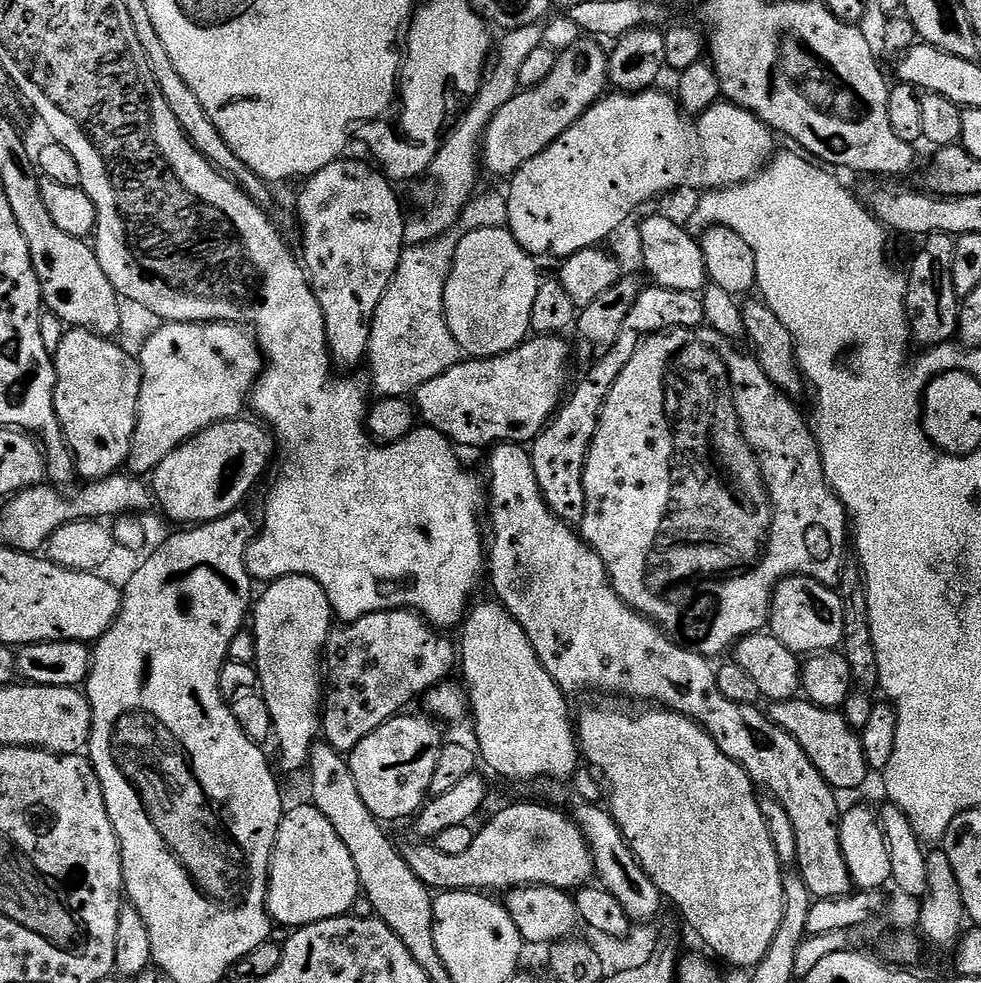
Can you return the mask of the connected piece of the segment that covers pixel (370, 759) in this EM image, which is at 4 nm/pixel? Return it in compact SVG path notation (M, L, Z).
M424 714L408 715L393 716L378 726L374 734L366 734L346 756L362 802L381 822L413 817L424 806L434 782L438 754L446 743L446 737L440 733L441 725L435 719Z

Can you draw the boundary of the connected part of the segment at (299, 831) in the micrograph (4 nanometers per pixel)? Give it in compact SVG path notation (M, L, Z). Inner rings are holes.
M311 803L289 807L278 826L268 874L268 914L273 921L295 930L314 922L347 916L355 909L360 895L354 858L350 858L350 850L346 850L346 842L338 838L334 826L330 826Z

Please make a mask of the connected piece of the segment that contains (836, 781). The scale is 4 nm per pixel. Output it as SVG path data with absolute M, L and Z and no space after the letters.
M806 698L777 700L769 703L766 714L782 730L786 730L806 750L806 758L818 766L818 774L826 778L833 790L860 788L870 777L866 754L862 750L860 733L846 722L843 711L835 708L819 708Z

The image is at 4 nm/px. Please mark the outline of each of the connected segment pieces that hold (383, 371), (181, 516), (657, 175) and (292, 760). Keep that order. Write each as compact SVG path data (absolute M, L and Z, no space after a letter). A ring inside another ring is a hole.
M459 231L445 232L425 244L405 247L401 254L397 270L374 311L366 355L366 365L372 371L371 387L376 387L381 397L411 397L423 384L446 374L462 359L444 313L444 291L460 238Z
M255 419L224 420L221 424L210 426L202 430L185 444L180 444L152 473L150 473L150 487L155 503L172 520L177 520L180 526L195 526L207 524L210 520L217 520L229 516L241 507L240 504L252 492L252 487L260 480L260 475L268 468L268 459L273 459L274 444L270 439L270 432L263 423Z
M645 90L642 92L621 92L613 91L611 94L605 94L600 97L596 103L591 104L586 110L586 114L582 114L582 118L578 118L578 122L574 122L574 126L570 126L566 130L566 134L562 134L556 139L550 147L542 150L542 154L538 154L534 158L530 158L530 162L517 170L510 178L512 184L506 188L508 197L508 222L507 229L512 233L515 240L521 244L524 249L532 253L533 257L540 256L560 256L559 258L567 258L581 252L587 248L594 248L603 245L607 236L612 236L643 204L651 202L655 196L664 196L667 192L676 192L679 188L700 188L699 190L715 190L718 188L730 188L733 184L744 184L747 180L760 173L760 169L772 159L777 151L777 137L771 128L758 119L758 117L750 110L740 108L737 104L727 102L717 102L711 104L704 112L699 113L693 119L689 113L685 112L680 106L680 101L675 95L667 96L664 92L656 92L657 90Z
M288 575L271 581L252 608L259 691L270 707L272 731L280 752L280 764L288 772L307 765L309 750L322 730L322 653L334 624L332 607L318 582L304 575Z

